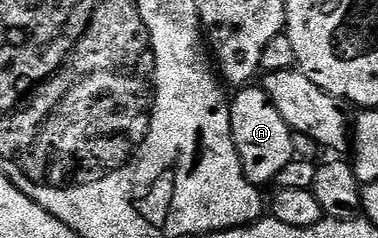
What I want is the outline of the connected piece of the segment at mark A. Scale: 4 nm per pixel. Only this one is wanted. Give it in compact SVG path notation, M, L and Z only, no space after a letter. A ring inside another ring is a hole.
M244 87L239 90L237 97L231 98L230 104L230 127L232 128L232 138L236 144L236 150L240 156L240 162L244 168L244 177L251 185L264 187L264 184L275 182L278 171L282 171L282 167L286 167L286 163L290 163L294 156L292 152L292 128L286 123L286 119L282 119L282 115L278 115L278 107L274 107L274 103L270 103L270 95L266 95L266 91L262 87Z

